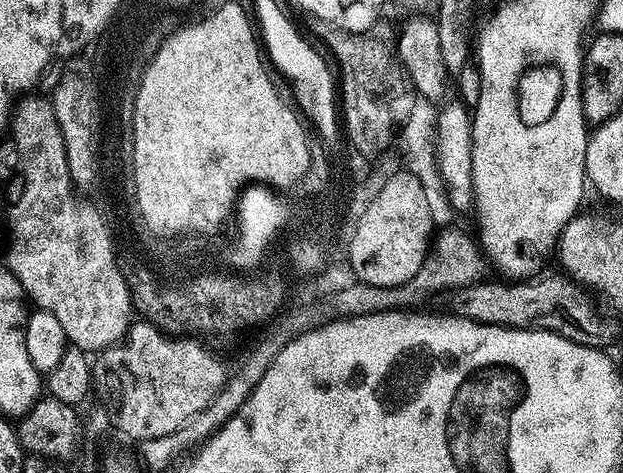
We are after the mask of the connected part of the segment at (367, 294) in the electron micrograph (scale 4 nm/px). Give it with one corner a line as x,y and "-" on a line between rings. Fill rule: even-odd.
444,228
440,232
442,234
436,236
433,250
423,262
421,271
405,285
399,285
397,288
377,288
360,281
344,284
335,295
338,311
347,317
395,311
406,308
403,306
413,304
423,295
437,293
445,289
447,289
446,291
454,291
472,285
476,281
484,280
488,273
486,273
487,267
480,249
465,232
455,228

